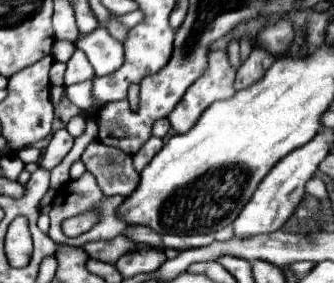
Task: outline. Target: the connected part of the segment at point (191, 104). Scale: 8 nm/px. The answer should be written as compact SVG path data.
M211 50L209 66L205 74L189 86L181 102L167 116L167 120L171 122L171 128L177 134L185 134L187 130L193 128L193 124L199 120L205 108L209 108L215 100L231 98L235 72L237 72L237 66L231 64L227 50Z

